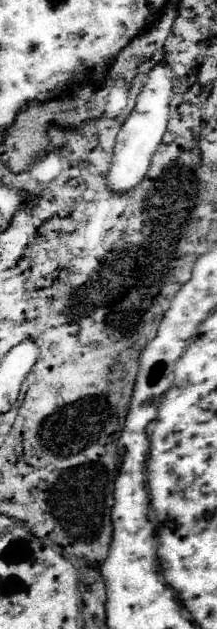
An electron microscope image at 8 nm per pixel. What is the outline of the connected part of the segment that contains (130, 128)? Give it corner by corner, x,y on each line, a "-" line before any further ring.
157,65
155,69
149,71
147,83
143,85
137,105
117,135
117,145
113,151
113,165
107,173
107,187
113,193
117,193
117,195
129,193
145,179
147,169
151,165
151,157
157,151
157,147
161,145
163,133
167,131
171,93
173,93
171,91
171,71
165,65

